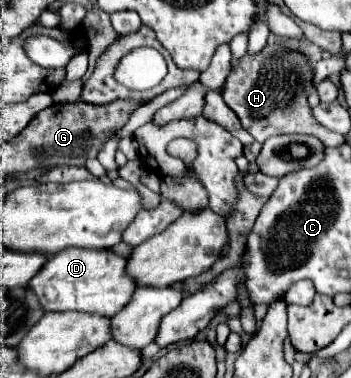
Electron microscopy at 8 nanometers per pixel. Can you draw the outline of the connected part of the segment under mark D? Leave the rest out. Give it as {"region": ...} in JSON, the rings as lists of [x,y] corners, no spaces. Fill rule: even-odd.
{"region":[[[65,248],[49,258],[31,280],[29,288],[37,292],[47,312],[77,310],[111,318],[129,304],[137,290],[137,282],[127,276],[127,258],[115,254],[111,248]]]}

